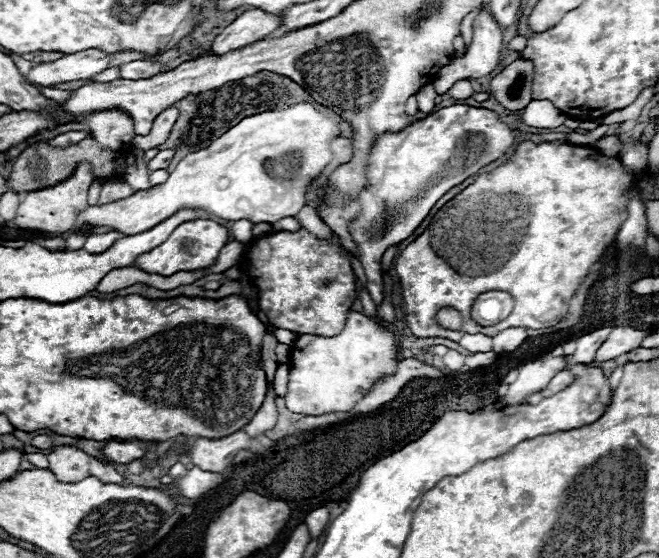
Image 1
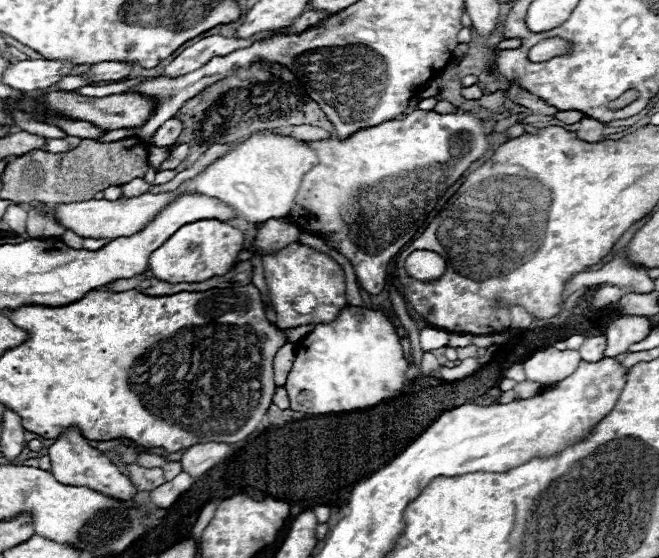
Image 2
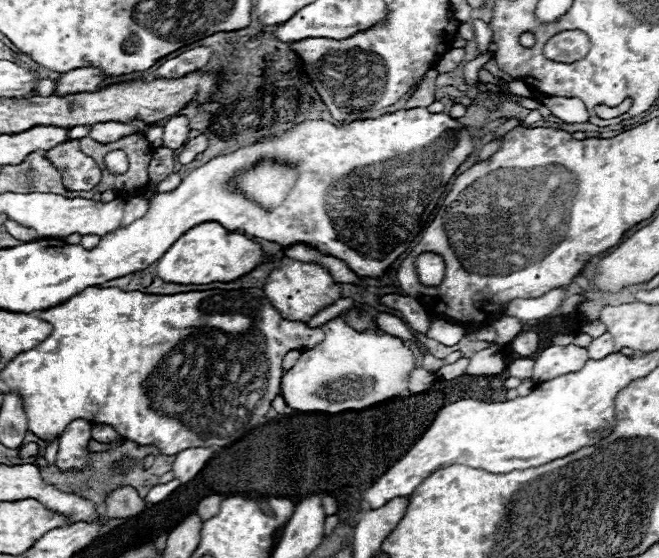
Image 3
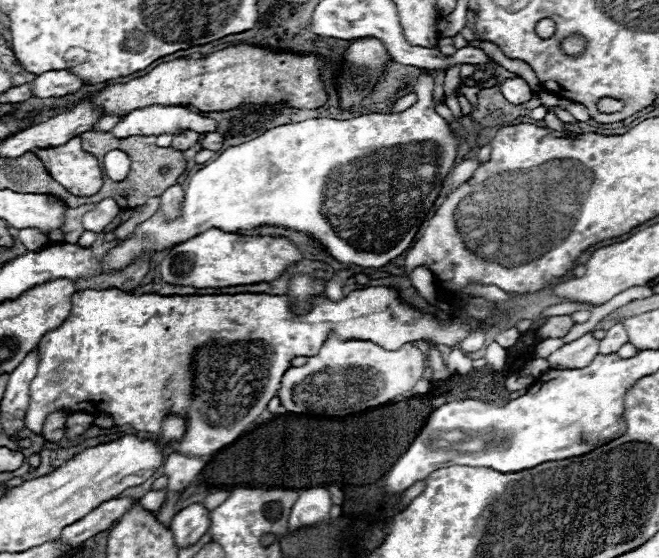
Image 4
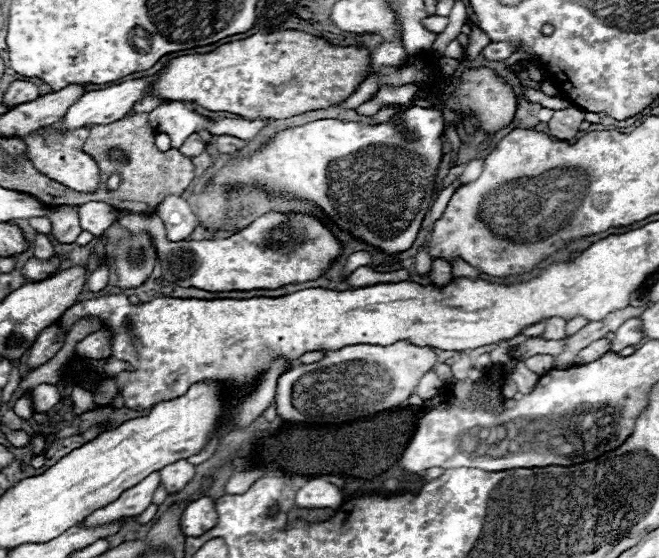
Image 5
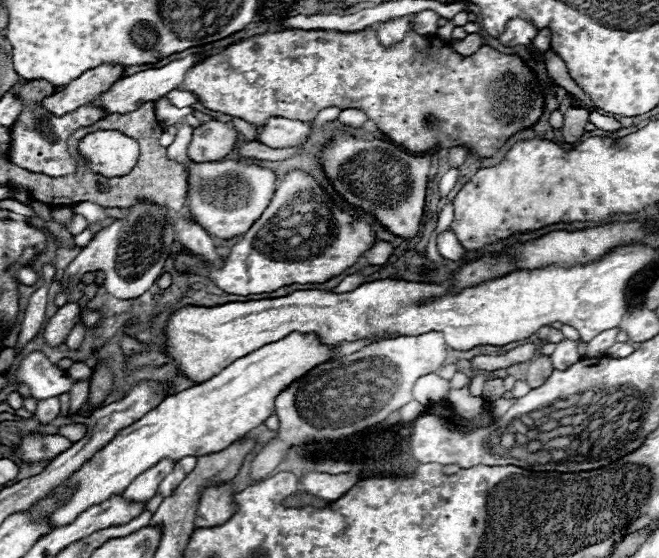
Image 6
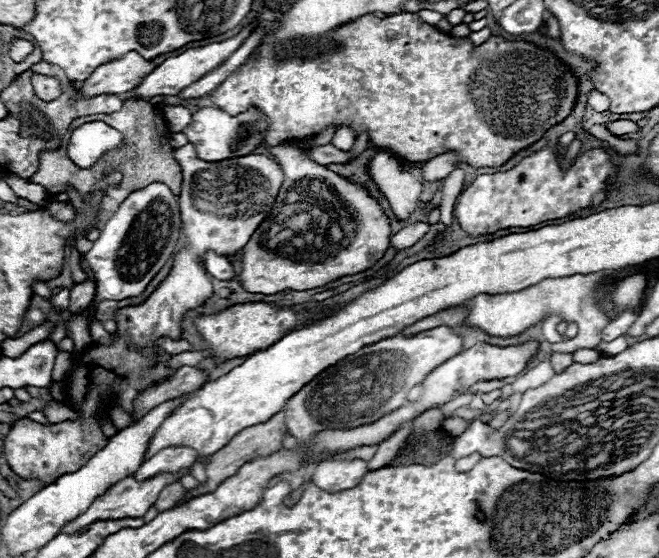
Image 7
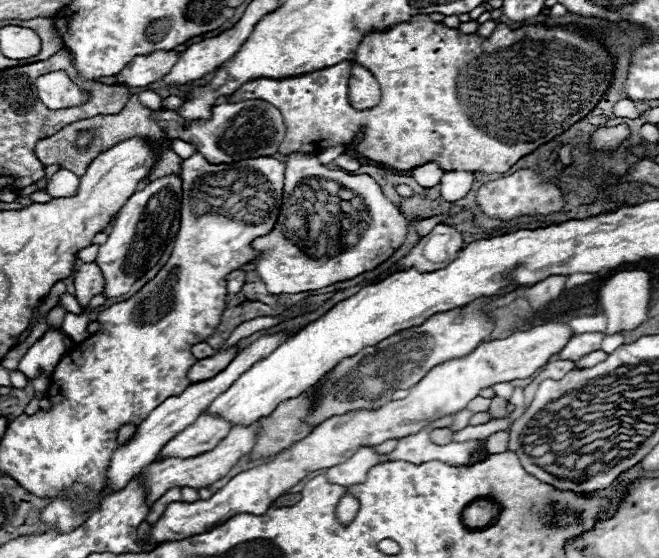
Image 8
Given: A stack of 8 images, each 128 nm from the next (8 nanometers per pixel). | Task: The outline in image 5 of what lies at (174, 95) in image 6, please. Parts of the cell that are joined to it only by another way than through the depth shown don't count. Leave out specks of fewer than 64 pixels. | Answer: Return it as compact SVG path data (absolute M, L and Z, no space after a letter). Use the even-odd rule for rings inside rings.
M146 96L144 100L136 102L128 114L142 114L142 112L150 112L150 110L154 110L158 104L162 104L162 102L164 102L164 100L160 100L160 98L150 98L150 96Z

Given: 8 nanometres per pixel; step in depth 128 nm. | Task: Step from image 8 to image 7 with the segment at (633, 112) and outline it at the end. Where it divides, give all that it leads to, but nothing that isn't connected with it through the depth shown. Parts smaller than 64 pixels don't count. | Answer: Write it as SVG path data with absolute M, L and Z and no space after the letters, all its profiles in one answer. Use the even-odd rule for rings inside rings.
M597 90L588 94L588 103L597 112L609 110L610 107L608 97Z

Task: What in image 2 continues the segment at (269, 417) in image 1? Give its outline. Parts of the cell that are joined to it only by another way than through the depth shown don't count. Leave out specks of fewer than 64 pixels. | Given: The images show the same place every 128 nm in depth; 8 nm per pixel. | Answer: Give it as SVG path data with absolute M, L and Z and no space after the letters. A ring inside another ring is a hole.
M288 342L276 352L276 358L274 358L274 382L278 386L284 386L286 376L292 368L292 362L294 362L294 344Z

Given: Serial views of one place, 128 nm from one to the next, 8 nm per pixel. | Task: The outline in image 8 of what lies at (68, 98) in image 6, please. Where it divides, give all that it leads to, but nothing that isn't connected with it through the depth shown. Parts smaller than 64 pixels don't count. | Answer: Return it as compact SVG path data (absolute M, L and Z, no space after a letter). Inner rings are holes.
M152 52L150 56L136 56L120 74L116 74L116 84L126 84L126 86L148 86L156 80L160 80L164 74L170 72L170 68L178 60L178 52Z

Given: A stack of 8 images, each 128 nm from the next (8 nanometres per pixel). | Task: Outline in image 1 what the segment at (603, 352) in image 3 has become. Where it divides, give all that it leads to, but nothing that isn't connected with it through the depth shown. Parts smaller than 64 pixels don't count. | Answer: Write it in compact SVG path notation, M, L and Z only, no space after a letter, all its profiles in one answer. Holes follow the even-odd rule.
M604 326L604 328L600 328L600 330L594 330L594 332L590 332L590 334L584 334L584 336L580 336L578 340L576 340L576 352L574 352L574 362L576 364L590 364L592 360L594 360L594 354L596 354L596 350L600 348L600 344L608 338L608 334L610 334L610 326Z

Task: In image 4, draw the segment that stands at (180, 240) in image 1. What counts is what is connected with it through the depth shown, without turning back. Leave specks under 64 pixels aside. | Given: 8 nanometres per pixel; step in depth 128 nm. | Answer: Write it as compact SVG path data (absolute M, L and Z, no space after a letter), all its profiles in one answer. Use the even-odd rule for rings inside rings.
M206 230L178 246L174 246L160 262L160 278L168 284L194 286L194 288L224 288L254 282L272 282L282 270L302 260L298 248L284 238L262 238L262 236L240 236L222 230Z

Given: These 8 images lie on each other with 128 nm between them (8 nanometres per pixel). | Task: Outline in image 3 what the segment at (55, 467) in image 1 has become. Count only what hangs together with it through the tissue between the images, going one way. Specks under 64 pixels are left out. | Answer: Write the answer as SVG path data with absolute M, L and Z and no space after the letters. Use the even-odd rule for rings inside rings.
M74 420L66 426L66 430L58 438L58 456L56 466L60 472L82 470L90 464L90 424L86 420ZM118 486L106 496L106 516L108 518L130 518L144 510L144 500L132 486Z

